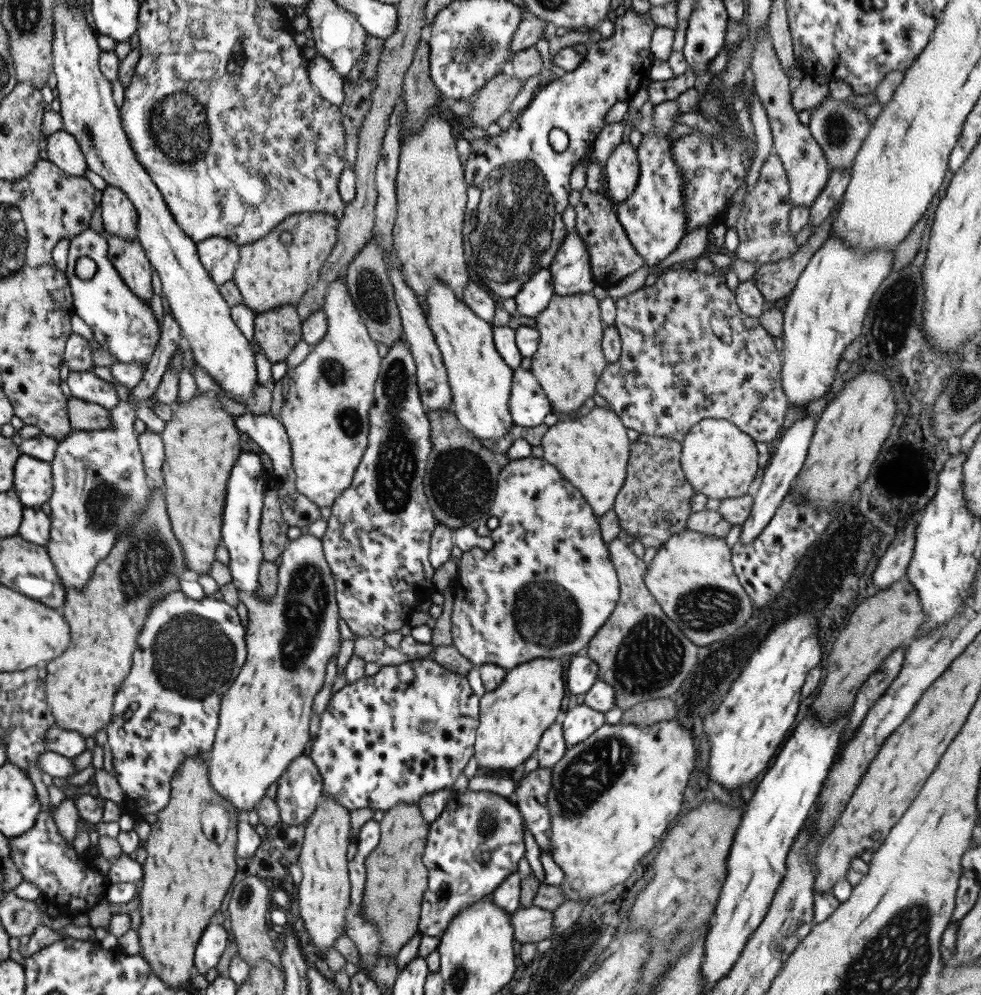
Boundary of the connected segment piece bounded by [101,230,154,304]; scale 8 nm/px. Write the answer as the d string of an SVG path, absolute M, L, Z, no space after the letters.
M105 230L101 234L106 237L109 244L108 258L120 273L122 280L138 298L151 304L153 298L151 280L154 268L145 255L139 240L137 238L134 240L118 238Z

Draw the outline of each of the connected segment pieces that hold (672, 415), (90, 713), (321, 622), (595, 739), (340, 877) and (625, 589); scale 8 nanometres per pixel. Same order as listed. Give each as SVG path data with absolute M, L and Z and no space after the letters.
M678 269L659 274L653 285L646 285L640 290L635 290L616 299L616 319L614 327L621 336L621 355L617 362L608 363L602 371L596 390L602 398L608 401L609 407L618 415L622 424L628 429L636 430L640 434L650 436L665 436L670 440L682 442L688 431L704 419L724 419L735 424L742 432L751 436L755 442L767 444L778 436L788 410L787 396L782 388L781 372L783 369L783 352L780 342L764 329L759 320L744 314L737 305L735 292L728 289L726 277L722 272L712 274L698 270Z
M150 484L150 487L152 494L141 514L142 520L138 520L128 534L116 540L112 552L98 562L96 570L80 592L72 588L65 592L63 617L68 620L71 639L66 652L44 667L48 670L45 678L45 699L55 716L56 726L79 732L85 739L94 737L98 730L111 721L116 693L126 675L130 673L132 655L136 650L140 631L143 630L154 603L174 591L181 591L180 576L194 576L184 566L184 552L172 532L165 499L158 494L154 484Z
M300 536L296 540L292 540L287 544L287 548L280 557L280 564L278 568L278 586L277 592L273 595L270 602L260 602L254 595L238 591L239 602L245 604L248 609L249 625L245 630L245 643L247 646L247 658L243 668L238 673L238 676L233 680L232 686L223 694L223 699L219 710L218 728L216 729L215 741L210 752L208 752L207 767L209 770L209 781L214 787L214 790L222 798L225 804L232 805L237 808L239 814L244 811L254 809L264 798L266 789L273 782L277 782L283 772L288 768L288 765L300 755L304 754L306 744L312 738L310 731L310 718L312 718L312 701L316 698L316 694L322 690L324 680L326 680L326 665L329 660L332 660L334 655L338 655L340 644L342 644L340 637L340 629L338 629L339 608L335 598L335 578L332 576L330 568L325 560L323 552L323 543L320 539L314 536Z
M676 719L669 721L660 721L645 727L637 724L606 724L604 723L598 730L595 730L589 737L586 737L578 744L570 746L564 753L564 756L552 768L551 787L546 797L546 806L549 808L551 816L551 841L553 850L551 856L554 862L565 873L564 881L560 884L566 901L576 899L590 899L604 894L610 890L615 890L615 886L622 884L630 874L634 872L642 856L646 856L654 846L657 846L662 838L662 834L668 830L672 820L680 814L682 810L682 800L684 800L684 790L688 786L688 778L694 770L694 756L698 758L698 752L694 748L694 736L690 729L678 722Z
M322 792L320 804L307 819L299 852L302 880L298 885L300 916L310 938L325 956L326 948L334 947L334 940L345 932L345 916L350 904L351 882L346 852L350 839L350 811L336 802L334 796Z
M616 537L608 544L611 562L617 572L620 586L620 599L612 614L600 627L600 630L589 642L588 657L598 664L597 680L603 680L612 686L615 692L615 706L624 710L632 708L639 702L655 698L673 697L680 684L688 678L698 659L698 645L695 645L673 622L662 612L658 602L644 586L647 571L642 558L634 555L632 548L625 541Z

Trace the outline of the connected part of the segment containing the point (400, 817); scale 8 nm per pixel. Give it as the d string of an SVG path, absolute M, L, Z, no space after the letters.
M416 803L398 804L396 807L389 808L379 824L381 825L381 839L378 846L365 860L367 879L363 897L363 912L365 919L372 921L379 928L383 940L379 957L387 956L394 959L410 937L419 932L421 904L423 904L424 892L426 892L429 881L429 870L423 863L429 822L424 820L420 807Z

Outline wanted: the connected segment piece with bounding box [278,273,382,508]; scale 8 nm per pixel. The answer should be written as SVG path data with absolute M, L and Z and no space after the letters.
M346 273L336 277L324 295L323 311L328 318L326 334L311 347L308 356L294 368L288 369L282 381L283 406L278 416L291 444L291 463L295 487L320 508L332 506L351 484L361 462L369 430L369 408L374 402L374 387L381 367L377 342L372 340L360 317L355 300L349 295Z

